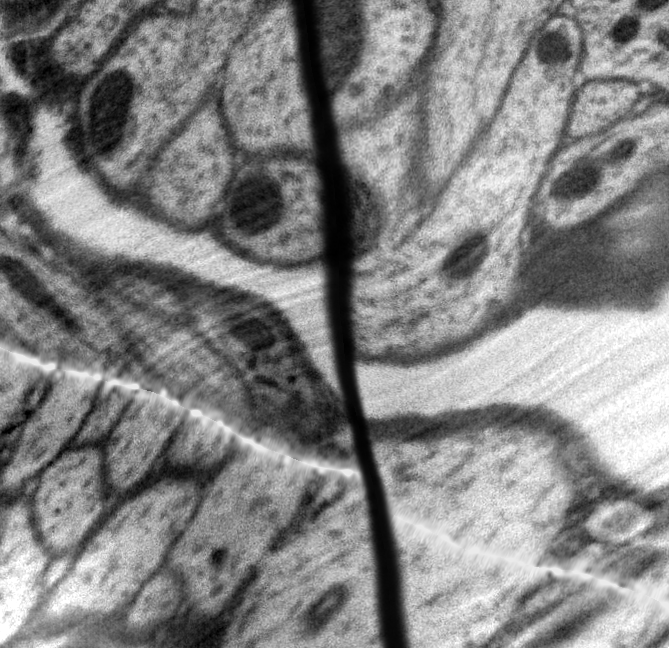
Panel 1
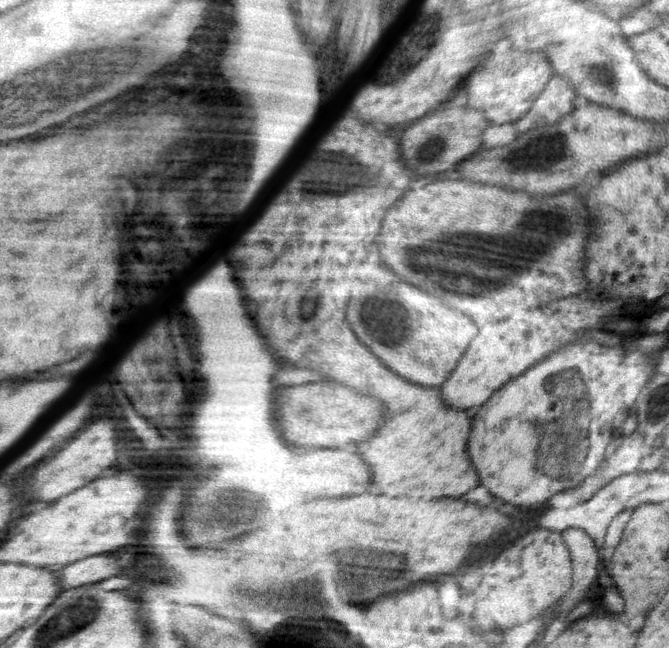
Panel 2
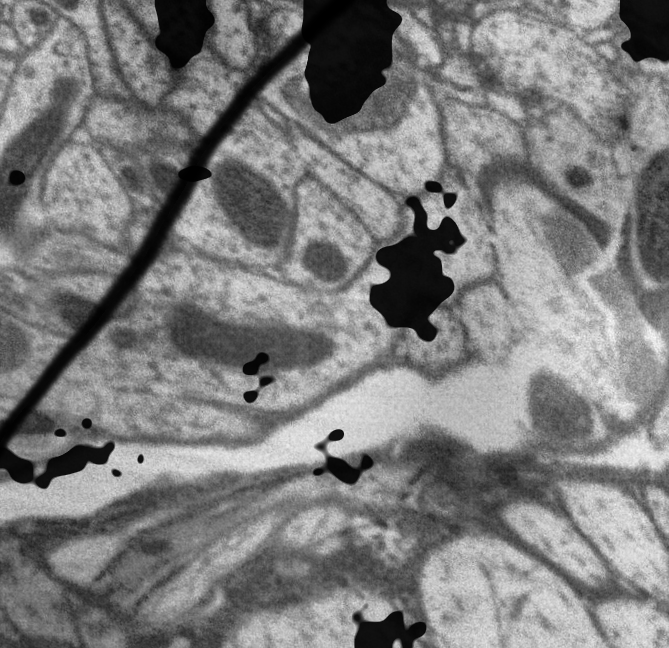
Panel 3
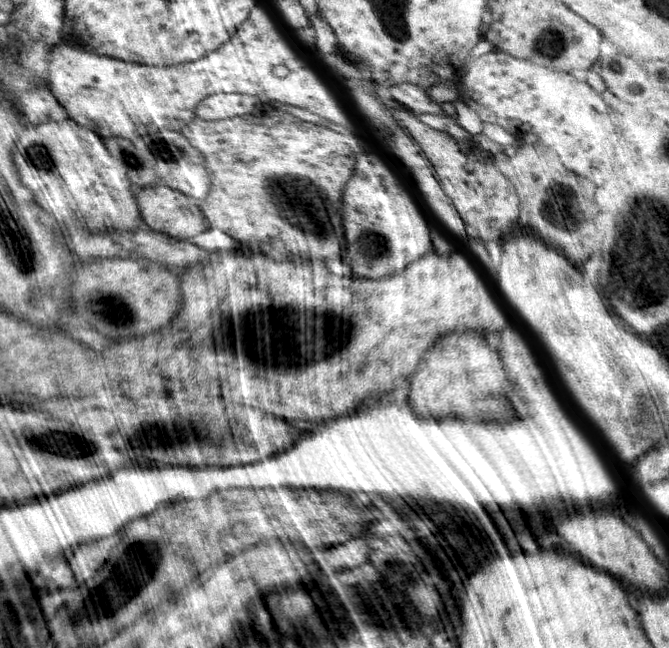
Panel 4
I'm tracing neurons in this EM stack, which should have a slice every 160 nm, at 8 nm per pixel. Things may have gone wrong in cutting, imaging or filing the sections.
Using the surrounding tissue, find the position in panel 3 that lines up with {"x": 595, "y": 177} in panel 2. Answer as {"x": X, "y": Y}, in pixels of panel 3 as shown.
{"x": 152, "y": 104}

